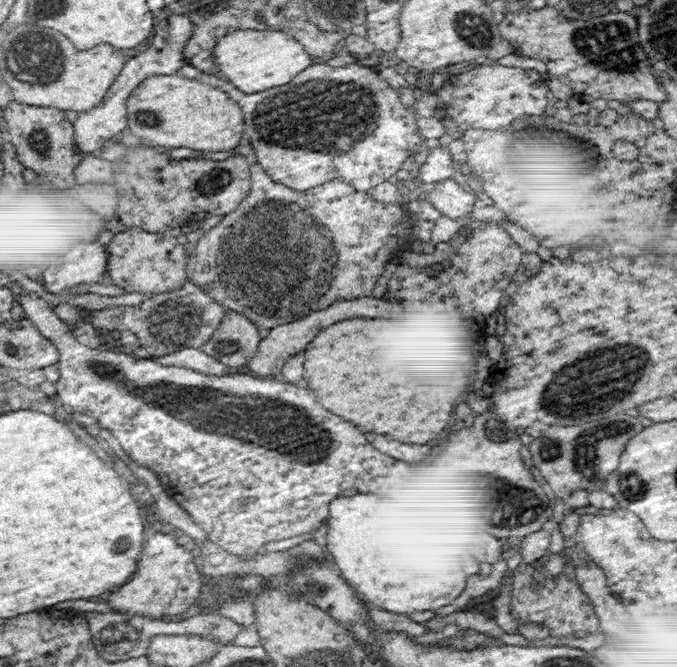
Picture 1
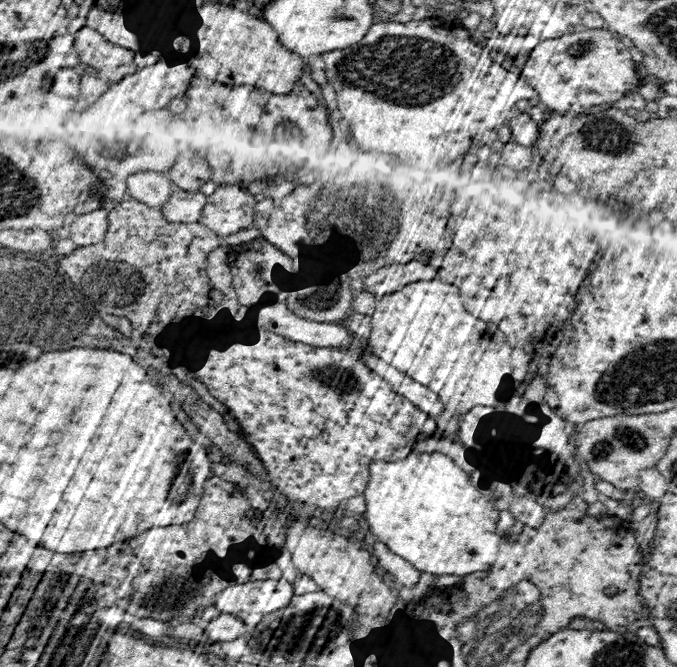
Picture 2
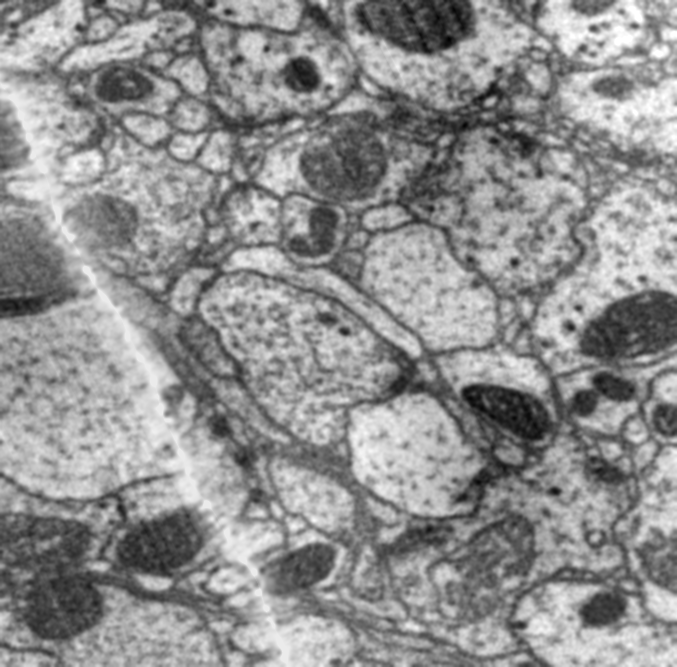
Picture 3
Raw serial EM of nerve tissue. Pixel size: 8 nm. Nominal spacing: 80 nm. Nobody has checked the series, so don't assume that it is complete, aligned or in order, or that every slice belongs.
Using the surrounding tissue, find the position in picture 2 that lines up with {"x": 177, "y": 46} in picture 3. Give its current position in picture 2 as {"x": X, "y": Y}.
{"x": 165, "y": 105}

